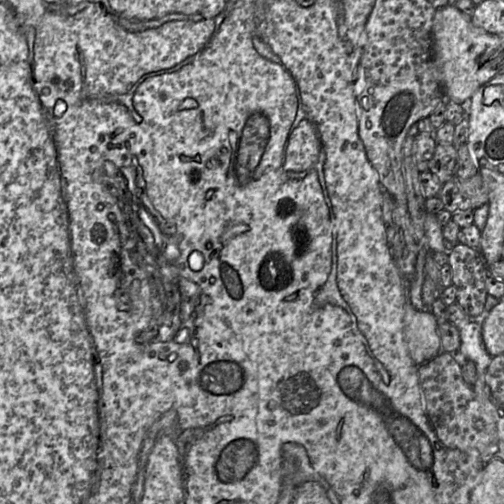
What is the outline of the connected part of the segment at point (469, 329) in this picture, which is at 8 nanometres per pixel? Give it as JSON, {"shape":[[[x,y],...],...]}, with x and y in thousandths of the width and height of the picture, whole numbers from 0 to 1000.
{"shape":[[[962,615],[931,639],[913,639],[907,649],[913,661],[913,688],[901,700],[917,704],[919,708],[938,716],[944,726],[946,746],[962,740],[976,706],[966,698],[958,671],[956,649],[970,619]]]}

